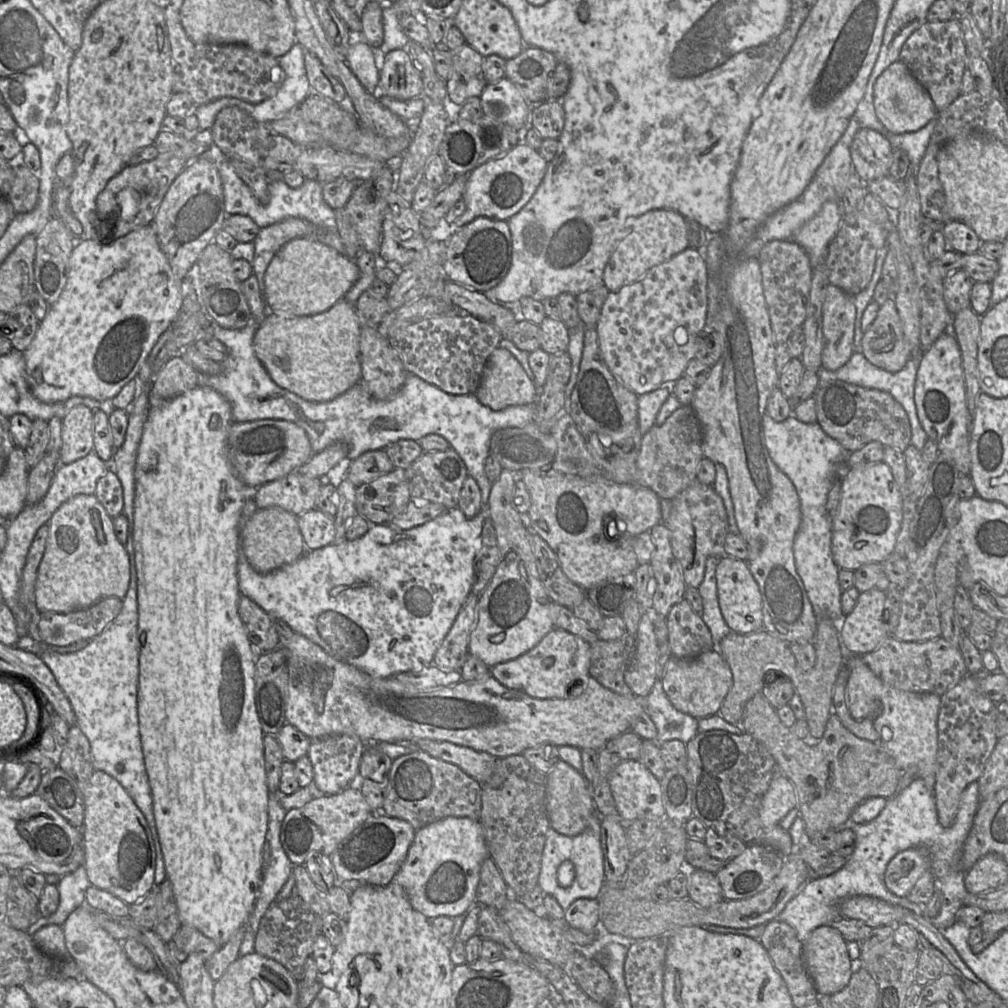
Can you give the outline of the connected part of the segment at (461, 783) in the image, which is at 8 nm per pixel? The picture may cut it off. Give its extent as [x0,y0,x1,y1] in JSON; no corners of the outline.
[382,749,482,830]

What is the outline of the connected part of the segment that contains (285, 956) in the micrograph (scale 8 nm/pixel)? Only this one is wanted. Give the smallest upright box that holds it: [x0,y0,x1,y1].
[254,896,322,982]

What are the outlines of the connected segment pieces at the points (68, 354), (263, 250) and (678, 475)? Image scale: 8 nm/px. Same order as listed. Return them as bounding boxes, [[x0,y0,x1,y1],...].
[[23,225,183,404],[252,217,326,293],[626,405,704,500]]

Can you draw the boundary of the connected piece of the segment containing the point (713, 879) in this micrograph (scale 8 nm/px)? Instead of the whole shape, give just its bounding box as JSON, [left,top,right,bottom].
[688,869,724,907]

